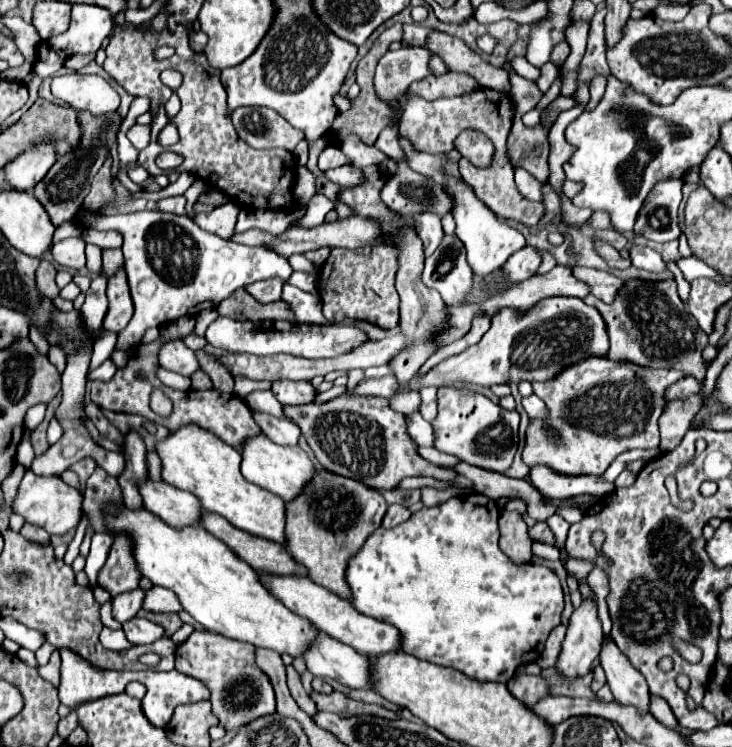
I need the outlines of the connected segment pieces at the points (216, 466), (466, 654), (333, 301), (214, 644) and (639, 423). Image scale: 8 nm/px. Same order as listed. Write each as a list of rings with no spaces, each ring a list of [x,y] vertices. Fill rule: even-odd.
[[[192,423],[168,433],[160,443],[156,443],[156,453],[162,461],[162,479],[166,483],[190,491],[198,497],[206,511],[226,517],[234,527],[284,543],[284,501],[268,489],[262,489],[242,477],[242,457],[232,445],[218,439],[212,431]]]
[[[470,493],[470,495],[460,495],[460,497],[452,497],[442,505],[436,507],[422,507],[418,513],[414,513],[408,521],[400,523],[394,529],[384,529],[378,527],[368,539],[366,543],[360,547],[360,551],[348,561],[348,569],[346,569],[346,583],[350,587],[352,593],[352,605],[368,617],[374,617],[378,621],[390,623],[400,631],[400,647],[404,653],[410,653],[418,659],[442,665],[442,667],[452,667],[472,679],[480,679],[480,681],[500,681],[506,683],[512,673],[516,671],[518,665],[522,663],[532,663],[538,659],[538,653],[544,651],[544,641],[550,635],[550,631],[554,627],[560,625],[560,615],[562,615],[562,607],[564,607],[564,593],[562,593],[562,585],[560,579],[554,575],[552,569],[544,567],[544,565],[514,565],[498,547],[498,517],[500,517],[500,509],[496,505],[496,501],[492,501],[490,497],[484,497],[480,493]]]
[[[366,245],[364,249],[356,249],[356,251],[332,249],[328,261],[322,265],[322,271],[320,271],[324,277],[324,291],[320,291],[324,317],[334,323],[342,323],[344,319],[366,319],[384,329],[396,327],[398,309],[400,309],[400,297],[395,289],[396,265],[398,265],[396,249],[388,249],[388,245]]]
[[[194,631],[176,651],[176,669],[180,673],[198,677],[208,685],[212,691],[212,711],[216,717],[220,717],[220,725],[226,731],[236,729],[236,725],[244,725],[244,721],[272,713],[274,689],[262,669],[254,665],[254,647],[248,643],[232,641],[212,631]]]
[[[588,357],[550,381],[532,381],[534,393],[546,403],[548,419],[530,421],[522,459],[528,467],[546,465],[560,475],[602,475],[608,465],[628,449],[658,449],[658,417],[666,405],[666,389],[688,377],[676,369],[650,369],[630,361]],[[626,423],[634,423],[634,435],[624,435]],[[546,431],[558,431],[558,439]]]

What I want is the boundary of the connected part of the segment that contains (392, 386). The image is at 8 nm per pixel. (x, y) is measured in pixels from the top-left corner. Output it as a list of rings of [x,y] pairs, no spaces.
[[[382,377],[382,379],[366,379],[362,381],[354,393],[346,393],[346,395],[378,395],[378,397],[392,397],[398,391],[398,381],[396,377]]]

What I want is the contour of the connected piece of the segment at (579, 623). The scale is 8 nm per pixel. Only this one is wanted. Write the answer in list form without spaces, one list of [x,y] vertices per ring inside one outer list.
[[[584,601],[570,617],[562,651],[556,659],[556,669],[560,675],[568,679],[584,677],[600,653],[600,637],[604,637],[604,633],[596,607],[590,601]]]

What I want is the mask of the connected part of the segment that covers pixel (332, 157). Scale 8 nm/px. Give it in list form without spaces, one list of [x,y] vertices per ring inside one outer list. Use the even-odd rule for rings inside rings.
[[[328,145],[328,147],[320,153],[320,159],[318,159],[318,167],[320,167],[320,171],[325,172],[326,169],[340,167],[340,165],[352,165],[352,161],[350,161],[340,149]]]

